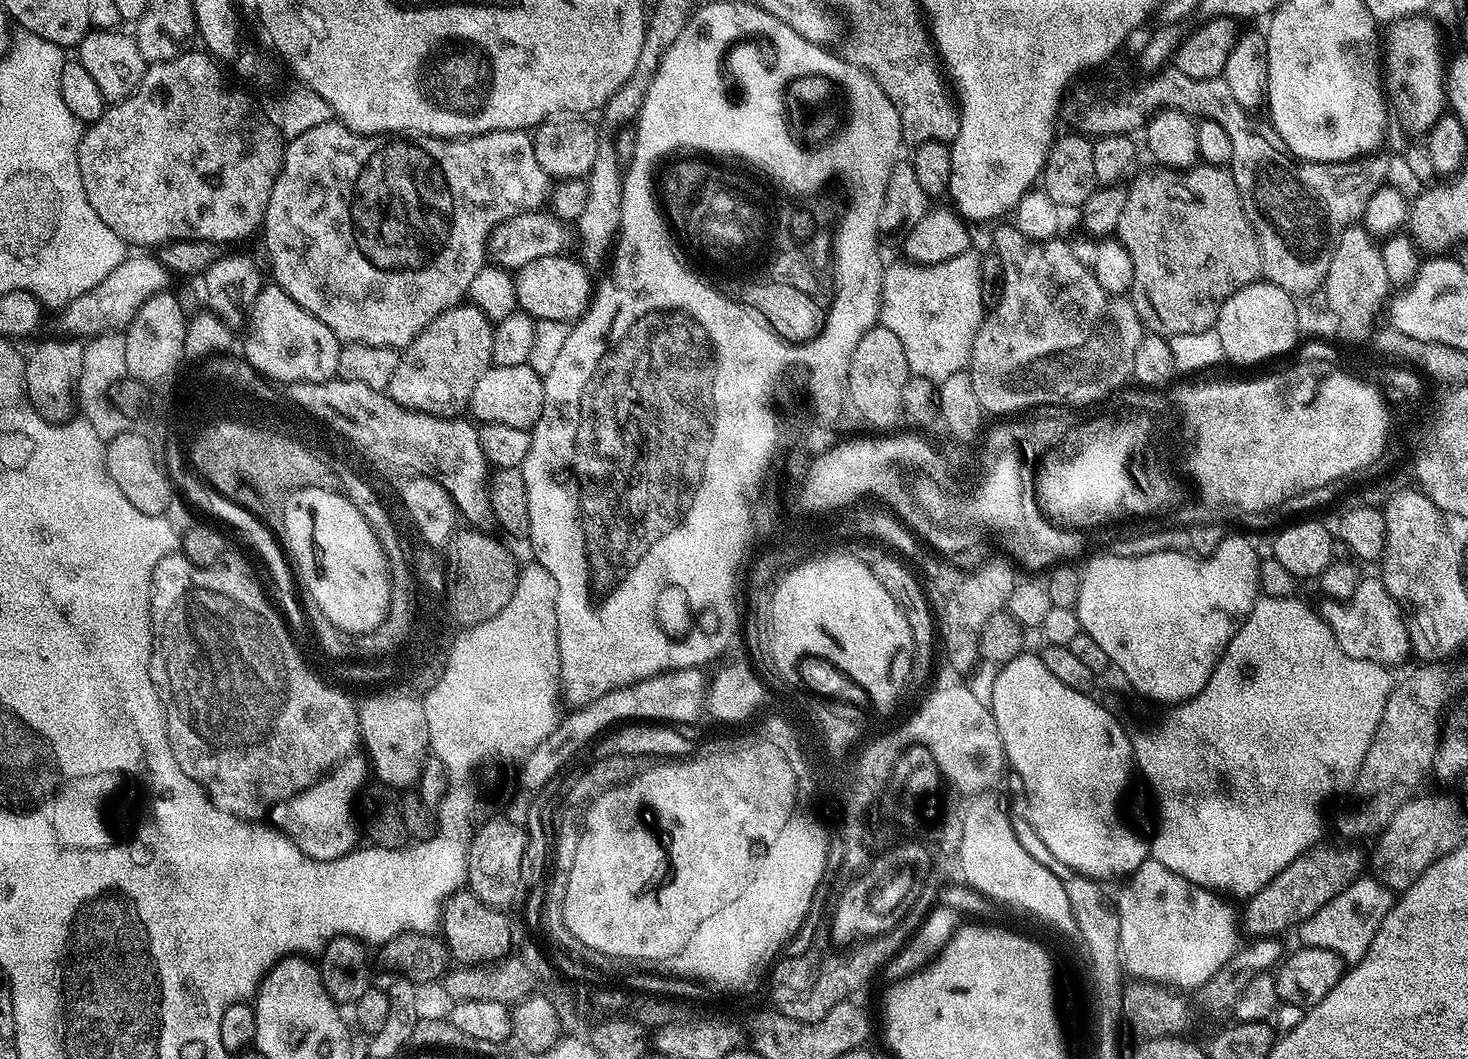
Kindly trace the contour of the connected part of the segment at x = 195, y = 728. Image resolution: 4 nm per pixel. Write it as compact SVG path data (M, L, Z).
M177 550L170 553L158 566L154 566L152 575L152 653L150 654L150 678L158 690L164 703L166 726L170 738L170 750L174 750L174 758L178 758L178 766L198 782L204 791L211 796L218 810L226 810L226 814L237 816L240 820L260 822L272 812L273 808L298 795L310 785L324 779L337 765L343 763L357 751L360 744L360 723L358 708L348 696L340 693L339 687L320 679L319 675L306 663L300 648L293 641L293 634L283 615L272 609L270 601L264 597L260 584L240 564L221 563L211 568L194 566Z

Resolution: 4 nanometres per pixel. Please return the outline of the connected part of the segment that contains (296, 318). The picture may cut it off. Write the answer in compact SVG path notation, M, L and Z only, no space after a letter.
M261 287L256 301L252 304L252 311L248 313L247 328L242 356L258 371L270 372L273 376L284 379L309 379L311 382L314 380L323 382L336 376L338 354L342 347L340 341L330 330L326 330L326 326L322 326L322 322L318 322L318 318L314 318L314 314L302 310L302 306L298 306L298 302L294 302L294 298L287 296L281 288Z

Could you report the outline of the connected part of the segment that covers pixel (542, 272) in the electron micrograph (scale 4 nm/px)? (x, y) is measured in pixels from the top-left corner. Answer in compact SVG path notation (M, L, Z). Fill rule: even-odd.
M561 254L550 258L538 258L515 273L516 302L519 311L528 312L533 320L566 322L571 325L580 319L591 304L594 295L594 280L588 277L585 265L579 259L571 260L571 255Z

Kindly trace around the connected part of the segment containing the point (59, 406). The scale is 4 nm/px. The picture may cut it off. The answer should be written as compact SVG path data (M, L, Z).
M64 338L68 340L44 340L32 353L27 353L26 359L24 361L24 388L28 392L28 404L30 405L31 411L33 408L33 413L36 416L41 416L46 418L49 425L62 424L66 420L73 419L74 413L78 408L78 389L80 387L80 379L82 378L82 370L84 369L84 344L81 343L79 339L76 338Z

